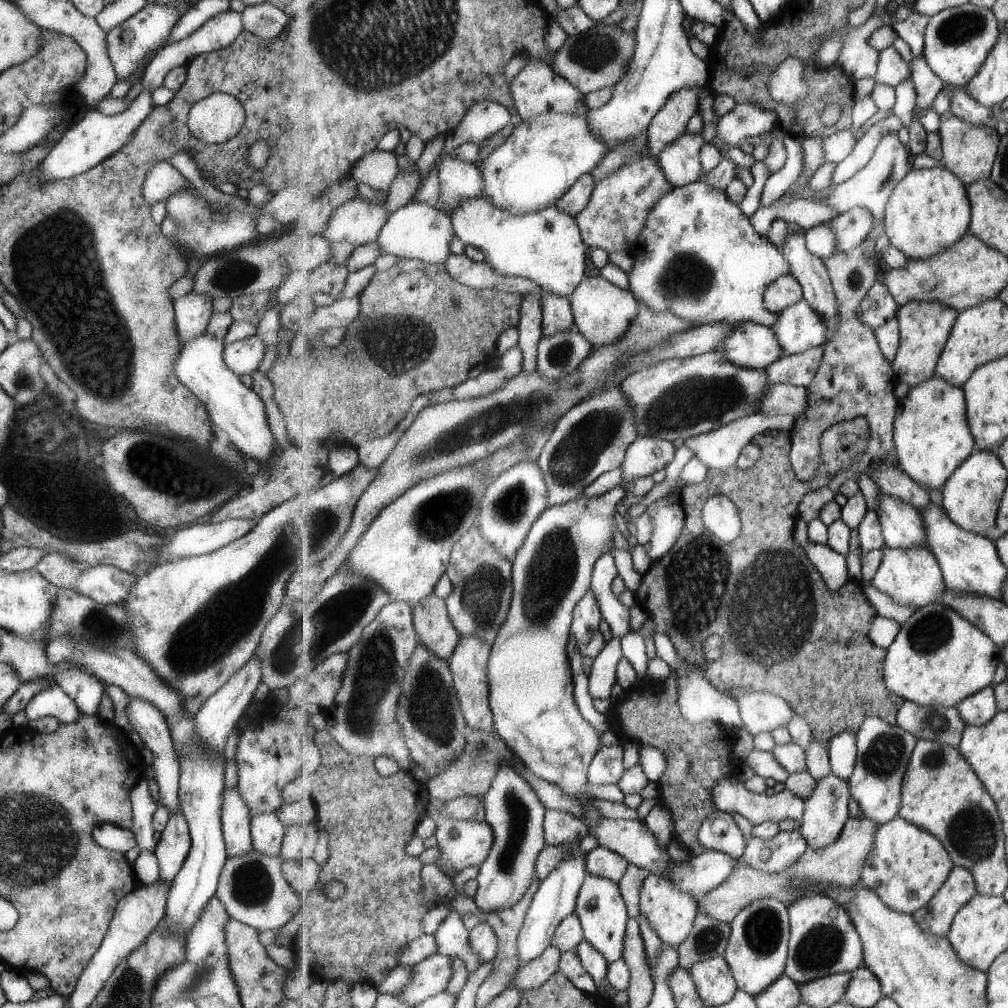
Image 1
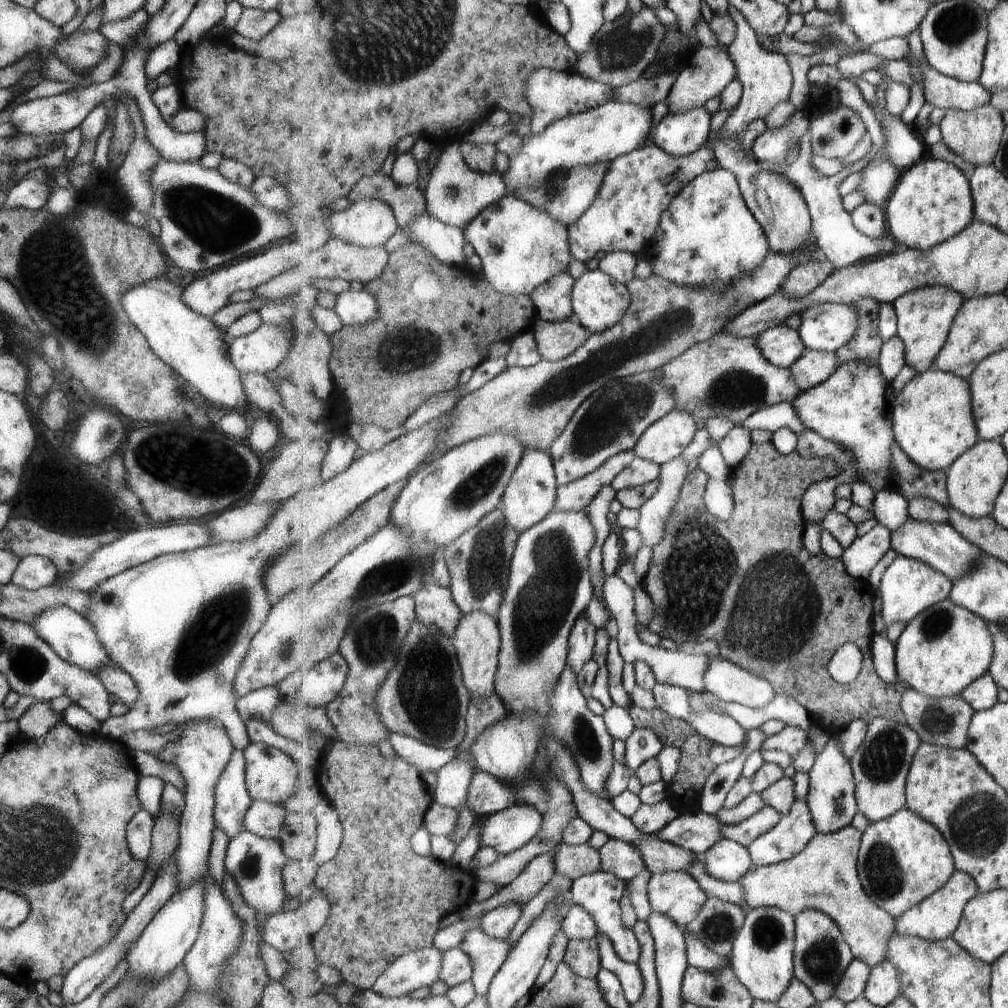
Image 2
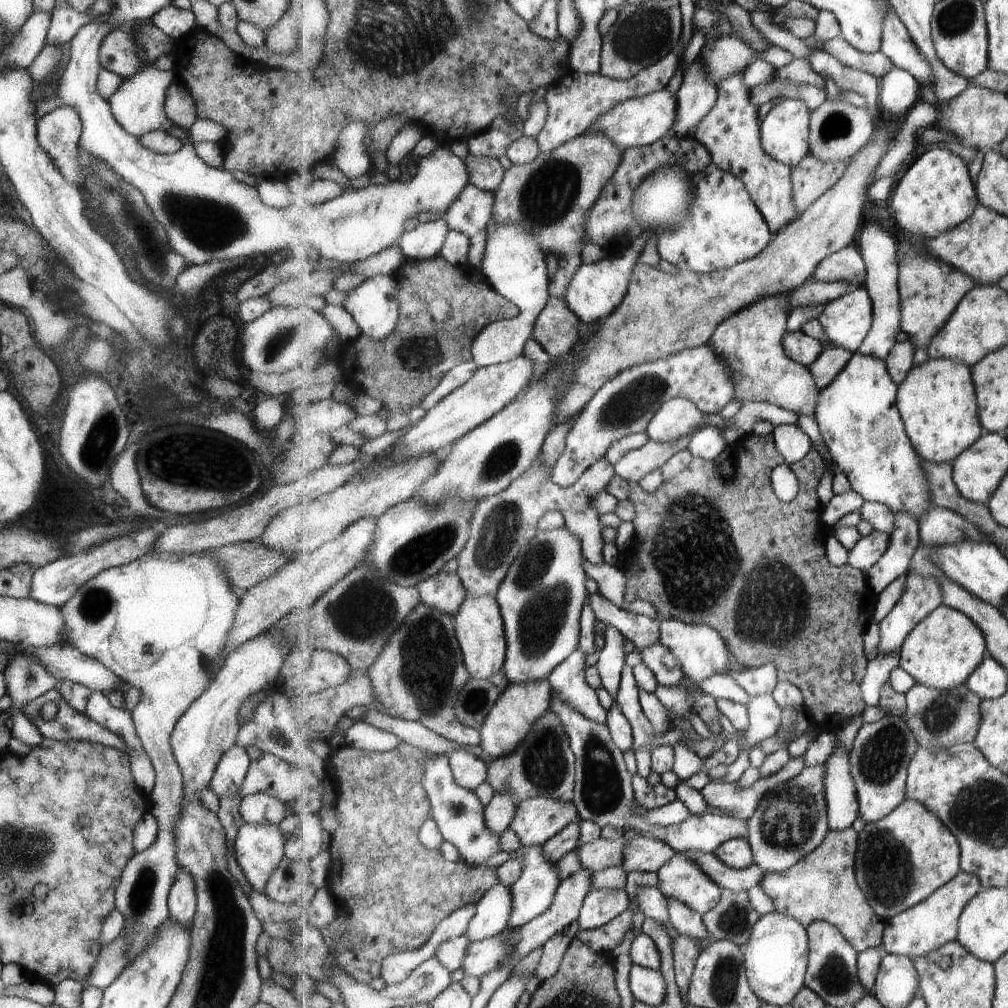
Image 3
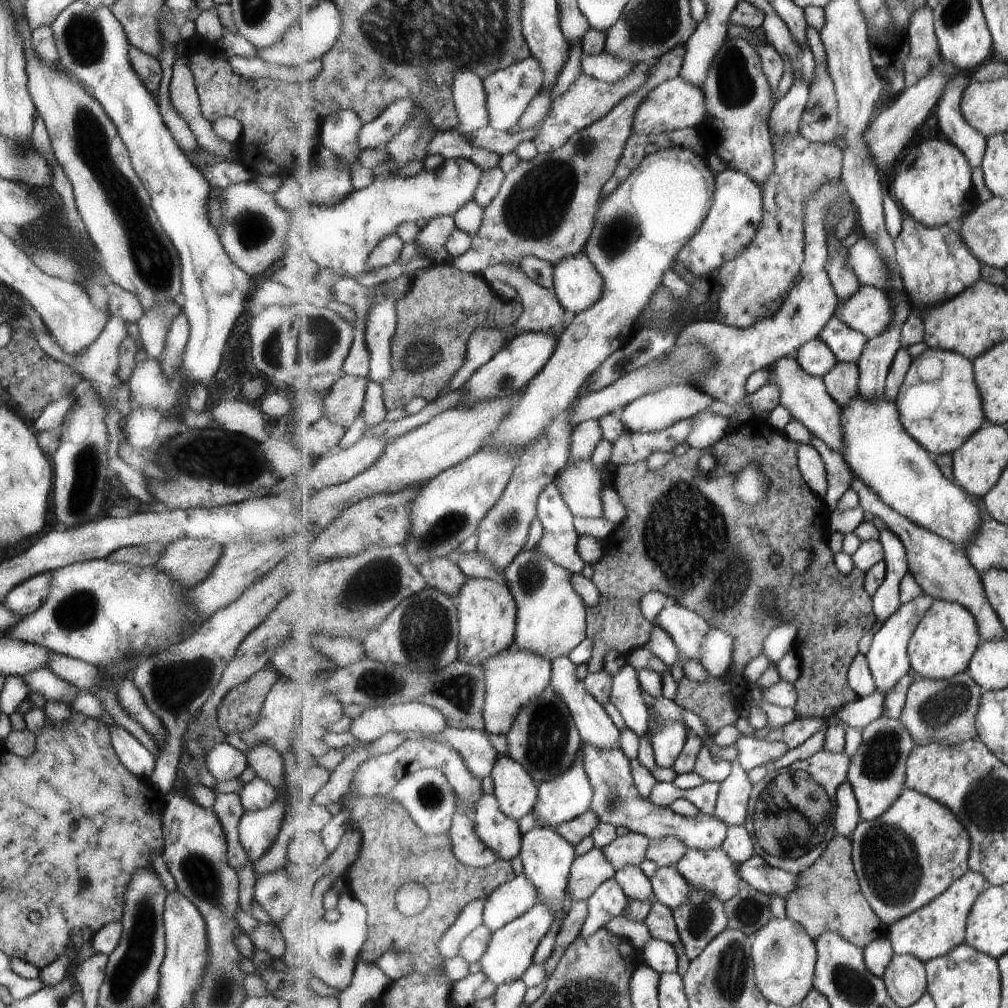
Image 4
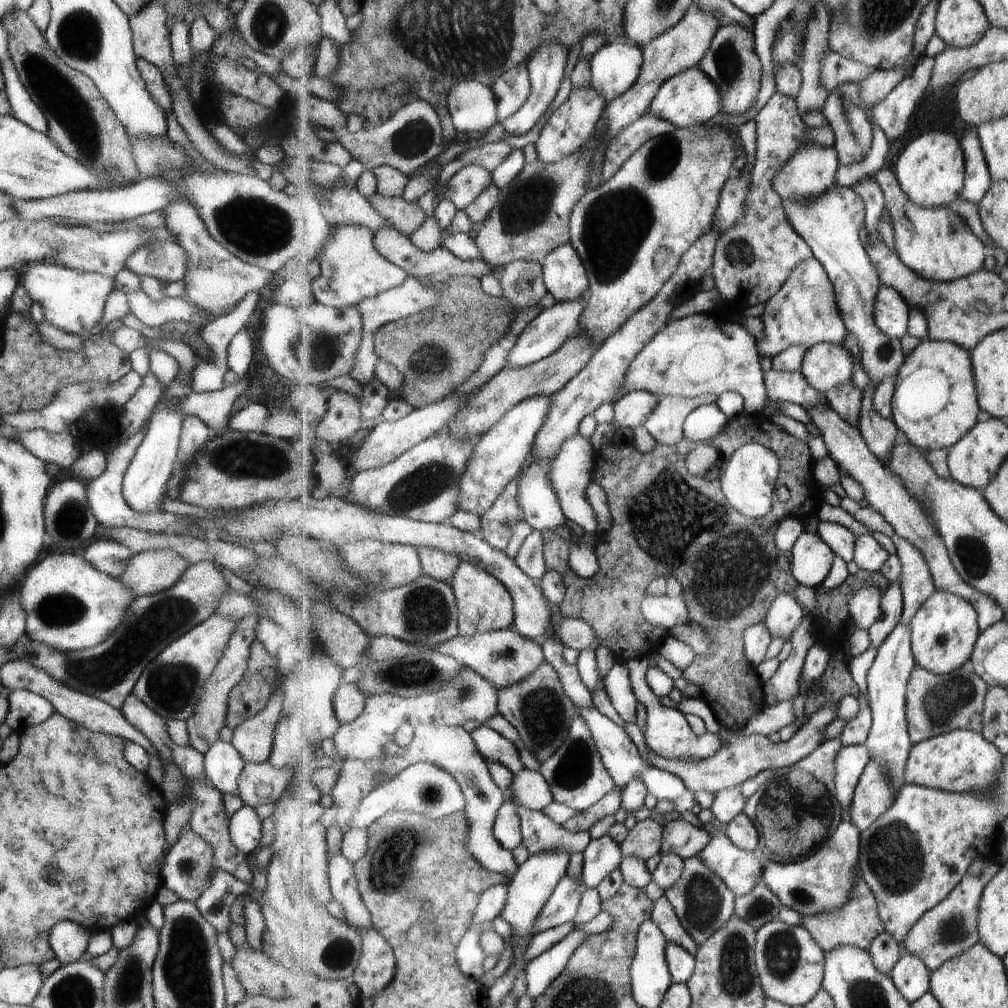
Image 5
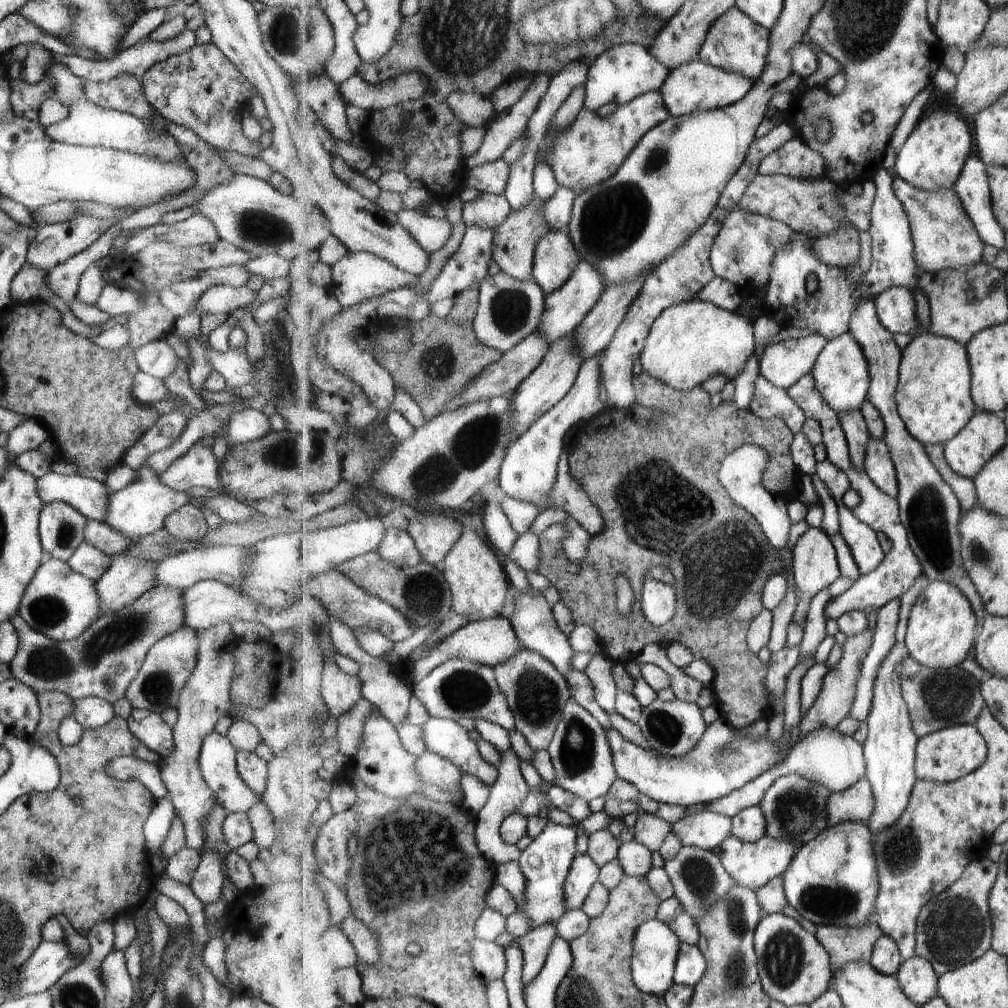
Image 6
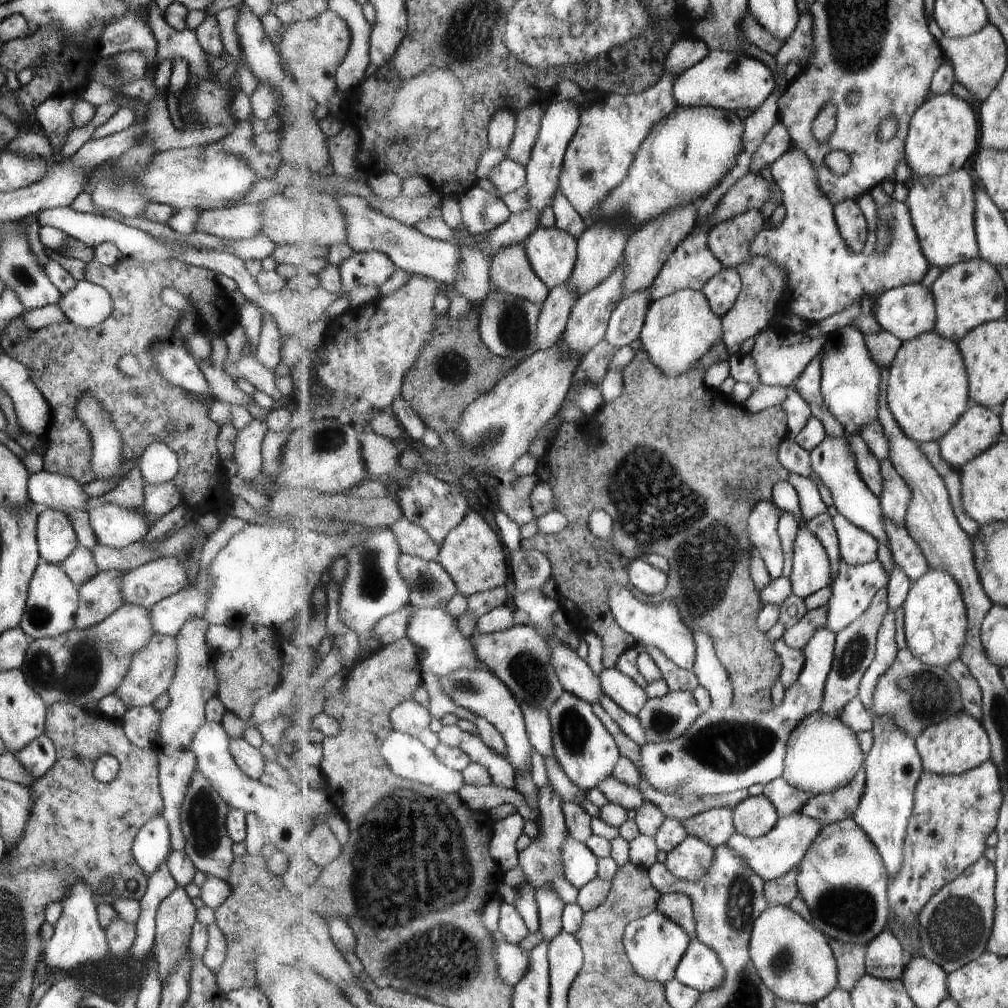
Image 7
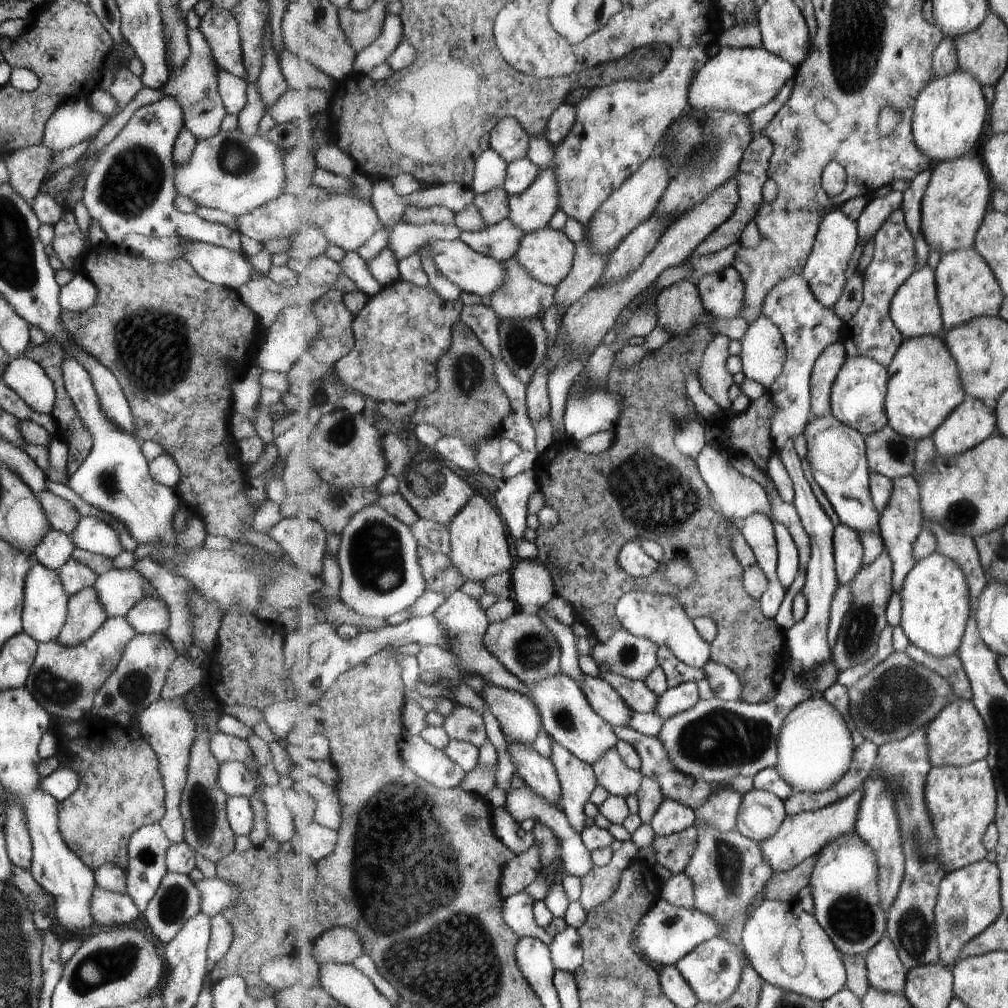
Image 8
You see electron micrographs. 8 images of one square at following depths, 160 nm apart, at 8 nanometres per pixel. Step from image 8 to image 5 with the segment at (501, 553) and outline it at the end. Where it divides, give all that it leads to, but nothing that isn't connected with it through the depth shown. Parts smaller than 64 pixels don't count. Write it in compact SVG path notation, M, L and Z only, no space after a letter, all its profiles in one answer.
M467 561L461 562L451 584L460 609L460 635L468 637L511 628L516 622L516 614L509 589L496 576L481 569L479 565Z

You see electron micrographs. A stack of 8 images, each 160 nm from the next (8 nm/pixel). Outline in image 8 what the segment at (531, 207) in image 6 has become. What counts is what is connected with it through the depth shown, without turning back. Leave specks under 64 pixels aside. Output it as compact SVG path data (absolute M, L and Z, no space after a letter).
M516 256L502 264L507 272L503 287L487 299L499 320L533 317L542 319L556 302L556 288L533 278Z

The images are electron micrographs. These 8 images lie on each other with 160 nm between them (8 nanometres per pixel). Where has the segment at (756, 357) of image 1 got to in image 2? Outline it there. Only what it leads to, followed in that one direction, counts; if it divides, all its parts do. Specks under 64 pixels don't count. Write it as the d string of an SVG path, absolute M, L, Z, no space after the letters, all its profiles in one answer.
M785 325L771 328L756 338L765 358L779 368L792 368L804 355L804 350L807 350L798 330Z

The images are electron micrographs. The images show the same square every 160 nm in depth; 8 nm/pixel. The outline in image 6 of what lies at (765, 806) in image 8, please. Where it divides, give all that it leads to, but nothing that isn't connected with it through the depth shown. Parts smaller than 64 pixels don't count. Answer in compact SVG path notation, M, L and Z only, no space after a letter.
M760 804L742 810L732 818L732 834L748 843L756 843L766 836L767 817Z

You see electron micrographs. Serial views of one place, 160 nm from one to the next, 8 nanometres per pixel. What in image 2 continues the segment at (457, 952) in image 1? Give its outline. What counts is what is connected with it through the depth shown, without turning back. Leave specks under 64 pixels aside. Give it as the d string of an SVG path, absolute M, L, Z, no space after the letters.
M473 930L465 934L460 948L473 962L474 974L472 984L476 995L488 996L495 976L499 974L515 950L515 946L507 938L493 938L483 930Z

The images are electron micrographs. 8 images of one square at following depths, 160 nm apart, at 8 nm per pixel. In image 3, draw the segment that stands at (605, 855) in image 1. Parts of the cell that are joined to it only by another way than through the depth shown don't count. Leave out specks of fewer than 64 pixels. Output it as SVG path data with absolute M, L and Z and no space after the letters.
M639 837L624 848L623 867L628 874L633 871L656 873L675 856L674 848L665 841Z

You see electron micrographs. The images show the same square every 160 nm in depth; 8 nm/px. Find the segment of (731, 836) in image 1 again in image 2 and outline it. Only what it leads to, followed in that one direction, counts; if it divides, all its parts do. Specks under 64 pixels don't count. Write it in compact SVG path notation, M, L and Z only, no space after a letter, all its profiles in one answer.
M699 810L680 815L666 828L650 835L703 857L717 842L724 840L723 826L719 818Z

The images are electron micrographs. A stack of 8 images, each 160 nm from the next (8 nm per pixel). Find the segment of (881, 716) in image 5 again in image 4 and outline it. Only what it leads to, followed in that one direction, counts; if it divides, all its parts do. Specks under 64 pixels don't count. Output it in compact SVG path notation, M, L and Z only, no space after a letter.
M923 593L915 600L901 605L892 615L888 618L881 628L874 634L873 642L870 651L866 654L868 663L874 676L877 688L879 691L886 694L901 680L904 676L909 674L912 669L911 660L909 658L908 648L911 642L913 633L917 630L921 619L924 618L926 612L936 602L932 596Z

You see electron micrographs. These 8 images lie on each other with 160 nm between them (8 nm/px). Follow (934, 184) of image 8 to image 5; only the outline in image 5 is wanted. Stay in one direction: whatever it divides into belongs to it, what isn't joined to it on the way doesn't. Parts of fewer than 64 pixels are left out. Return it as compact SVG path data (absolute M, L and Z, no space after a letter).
M889 168L876 172L874 179L883 191L886 208L892 218L896 252L913 272L936 283L947 283L985 269L989 248L949 206L925 208L912 201L903 190L896 173Z

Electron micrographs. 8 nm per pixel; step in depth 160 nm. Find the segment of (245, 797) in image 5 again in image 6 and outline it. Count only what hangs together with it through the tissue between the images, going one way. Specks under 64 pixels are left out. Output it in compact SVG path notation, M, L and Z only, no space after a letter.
M236 751L236 769L250 790L260 795L266 787L267 762L259 758L254 751Z

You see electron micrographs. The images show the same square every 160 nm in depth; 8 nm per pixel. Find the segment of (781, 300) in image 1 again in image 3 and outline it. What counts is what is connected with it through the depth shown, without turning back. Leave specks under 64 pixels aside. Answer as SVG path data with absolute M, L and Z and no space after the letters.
M856 244L849 245L822 260L814 272L814 280L832 283L840 280L863 284L868 270L862 252Z

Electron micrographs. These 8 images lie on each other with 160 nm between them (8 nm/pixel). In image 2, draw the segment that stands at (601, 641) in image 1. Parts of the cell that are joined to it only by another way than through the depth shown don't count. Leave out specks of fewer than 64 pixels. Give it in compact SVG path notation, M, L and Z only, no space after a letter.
M584 615L573 626L569 640L568 665L578 675L585 665L594 658L598 629Z

